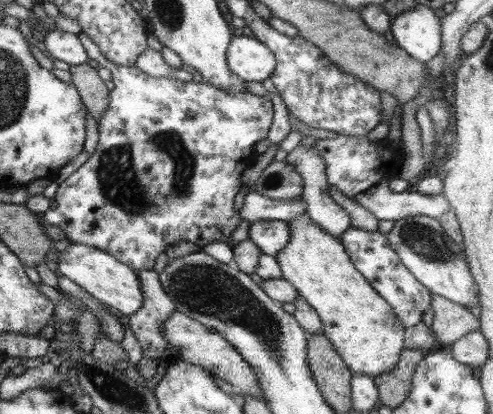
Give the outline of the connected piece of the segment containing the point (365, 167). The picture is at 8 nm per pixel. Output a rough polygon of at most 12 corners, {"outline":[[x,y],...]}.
{"outline":[[385,139],[315,140],[327,185],[352,199],[397,177],[401,150]]}

